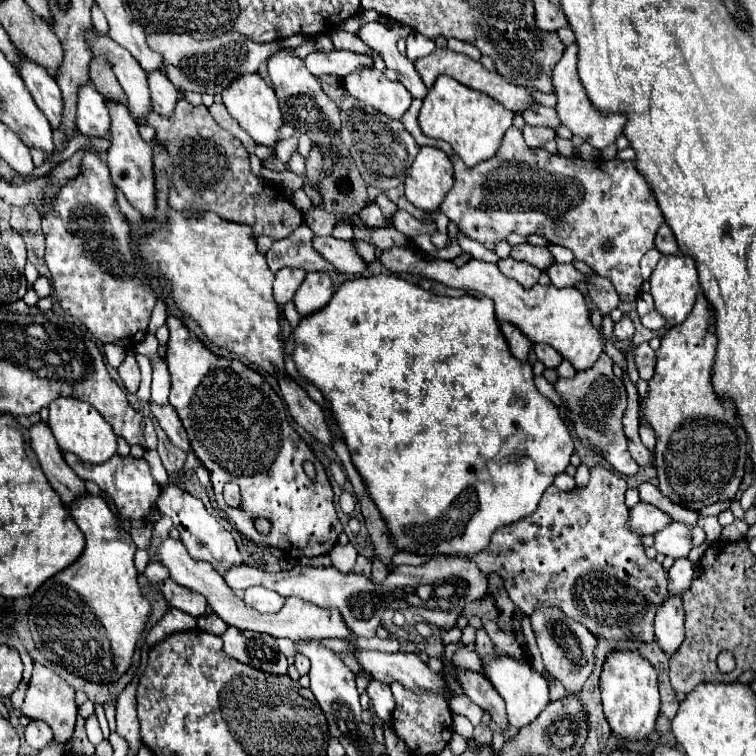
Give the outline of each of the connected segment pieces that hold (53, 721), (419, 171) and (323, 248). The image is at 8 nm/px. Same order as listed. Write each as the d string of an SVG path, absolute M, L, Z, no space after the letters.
M35 664L33 668L33 676L29 680L29 688L25 694L25 702L21 706L21 712L31 718L31 720L43 720L51 726L53 736L59 742L67 742L73 736L73 728L75 728L75 718L77 718L77 704L75 704L75 690L61 678L57 676L51 668L43 666L43 664Z
M423 146L405 178L407 200L433 212L453 188L453 166L447 154L435 146Z
M313 236L313 248L329 262L335 266L339 272L347 274L361 274L365 270L365 262L357 256L353 242L351 240L337 240L333 236Z

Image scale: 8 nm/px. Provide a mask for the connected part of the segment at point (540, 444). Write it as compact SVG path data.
M393 274L345 280L325 308L317 310L315 314L301 316L297 328L293 330L293 338L295 338L293 362L297 366L297 372L315 388L319 388L325 400L331 404L343 442L349 448L351 462L357 468L359 476L363 478L371 500L379 508L387 524L389 538L401 552L411 552L419 556L479 554L489 546L491 534L497 528L517 522L519 518L525 518L527 514L535 512L543 492L551 486L553 476L557 472L565 472L565 468L569 466L569 458L573 454L571 432L561 420L557 406L553 406L545 396L537 392L533 384L531 366L527 362L523 364L515 360L513 354L509 352L509 346L501 330L497 328L493 302L489 298L475 298L469 294L463 294L459 298L435 296L433 292L427 292Z

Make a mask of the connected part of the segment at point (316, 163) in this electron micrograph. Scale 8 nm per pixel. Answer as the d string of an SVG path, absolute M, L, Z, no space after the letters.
M313 146L311 148L311 154L309 154L309 158L307 158L307 168L305 168L305 172L307 172L307 178L315 184L315 188L317 188L317 180L319 180L319 170L321 170L321 166L323 166L323 152L321 152L321 148L319 146Z

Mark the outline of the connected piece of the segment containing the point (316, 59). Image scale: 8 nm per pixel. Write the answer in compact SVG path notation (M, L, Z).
M331 50L327 54L311 52L305 58L305 66L315 78L321 74L335 74L339 78L345 78L347 74L351 74L359 68L371 68L373 60L369 56L361 56L361 54L353 54L353 52Z

